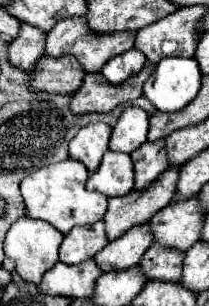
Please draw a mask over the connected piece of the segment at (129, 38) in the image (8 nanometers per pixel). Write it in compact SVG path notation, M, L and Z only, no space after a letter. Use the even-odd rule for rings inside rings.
M74 17L74 19L64 19L56 23L48 33L46 33L46 49L44 55L50 57L74 57L78 59L80 67L84 73L100 73L100 69L116 55L122 55L124 51L134 47L134 35L136 33L124 33L124 35L92 35L88 31L86 19L84 17Z

